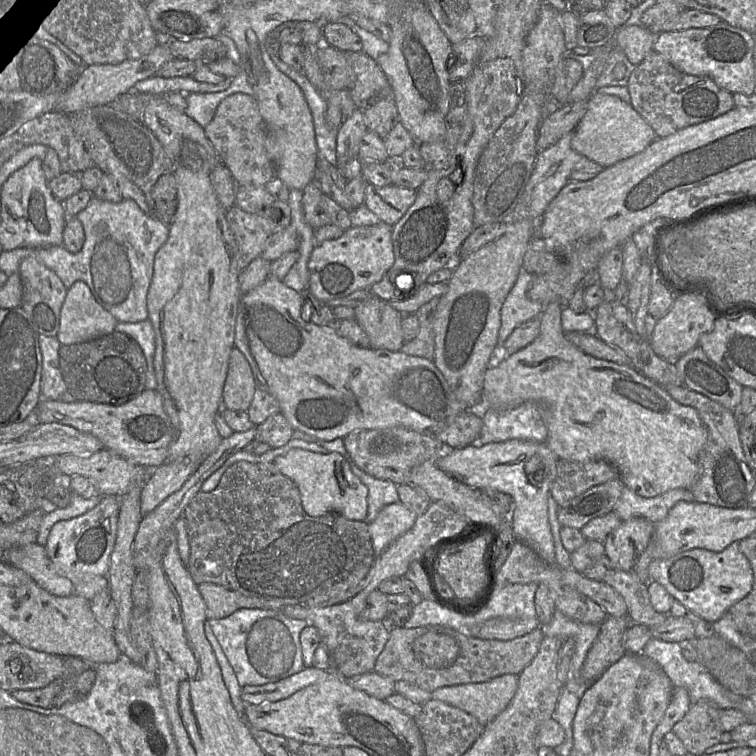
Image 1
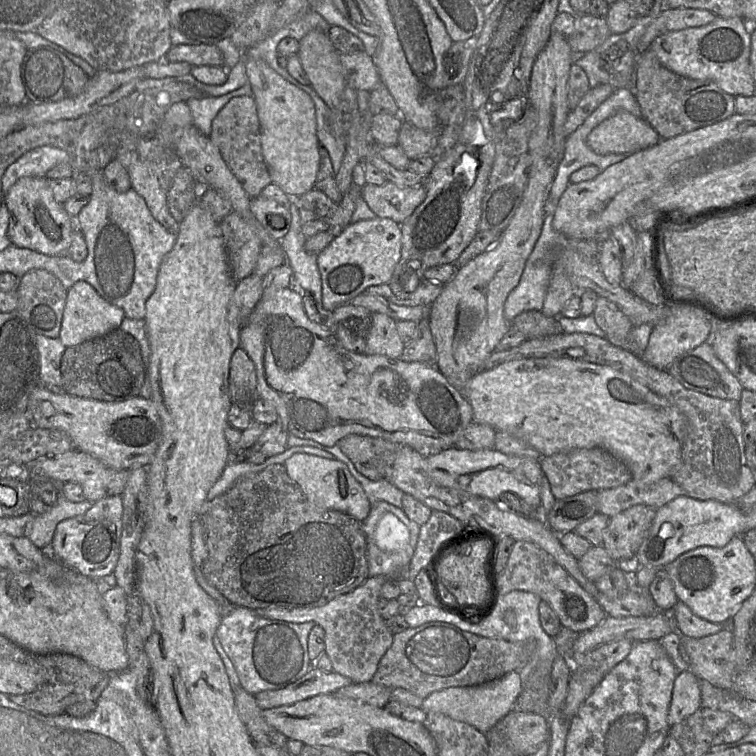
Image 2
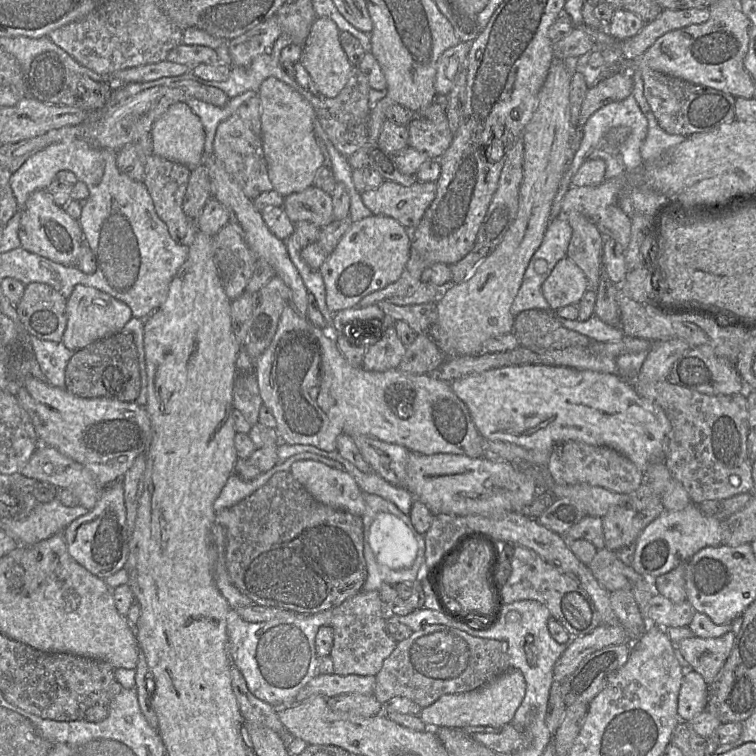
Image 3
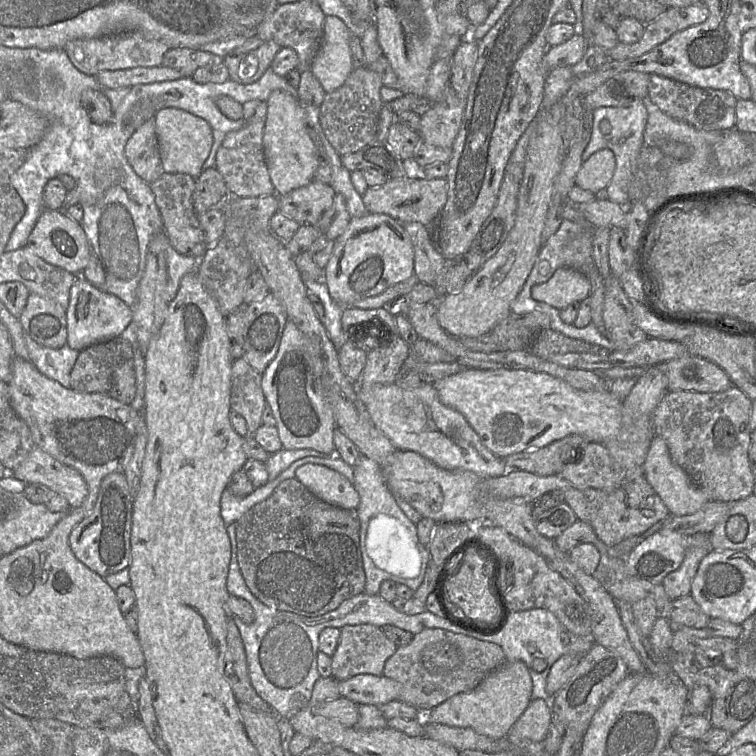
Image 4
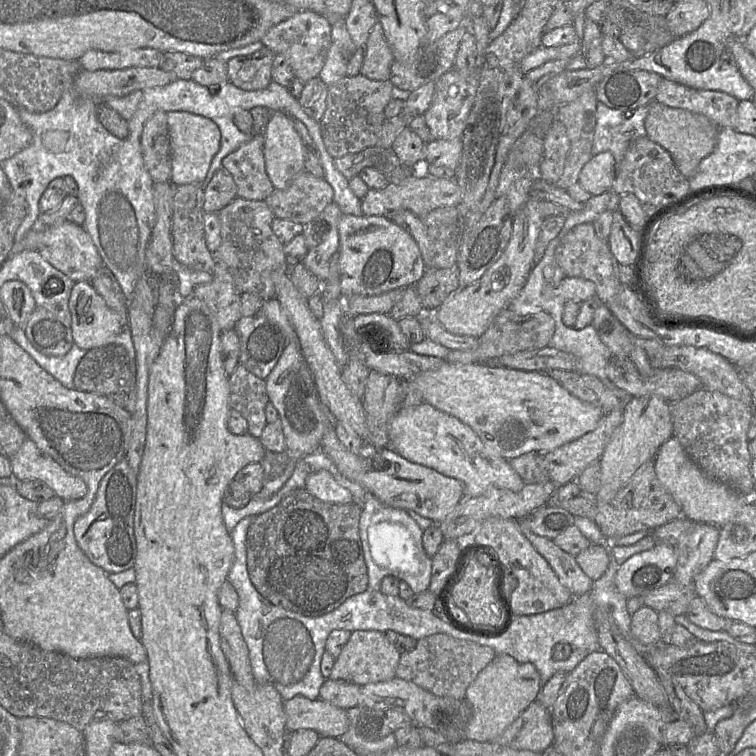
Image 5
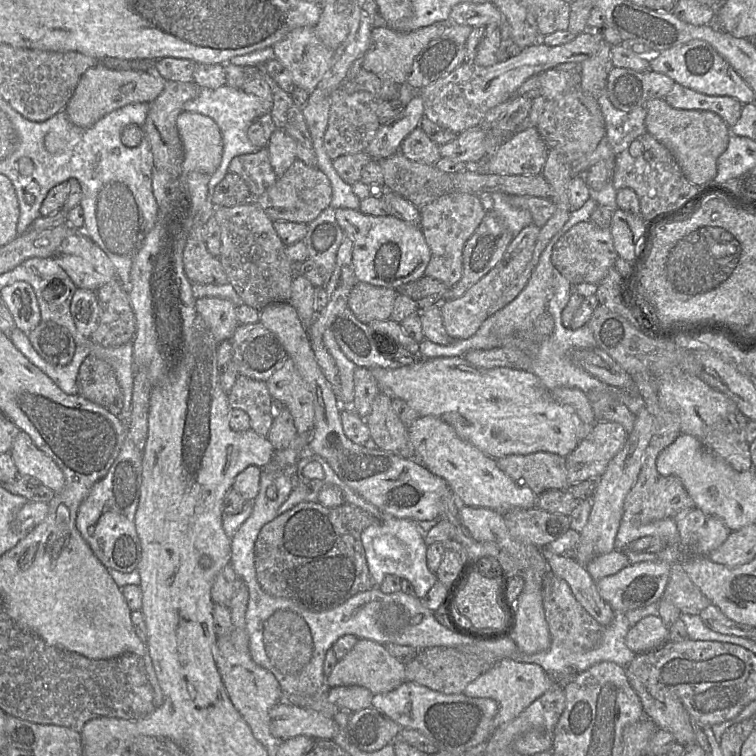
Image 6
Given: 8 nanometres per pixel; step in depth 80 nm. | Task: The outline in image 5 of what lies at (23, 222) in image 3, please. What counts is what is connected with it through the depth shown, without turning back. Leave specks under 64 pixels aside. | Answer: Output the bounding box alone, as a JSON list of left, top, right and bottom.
[39,219,105,283]

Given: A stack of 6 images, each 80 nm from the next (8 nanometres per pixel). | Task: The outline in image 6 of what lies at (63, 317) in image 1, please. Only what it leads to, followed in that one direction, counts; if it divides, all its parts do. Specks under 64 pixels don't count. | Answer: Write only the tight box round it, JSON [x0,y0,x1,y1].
[71,288,100,338]

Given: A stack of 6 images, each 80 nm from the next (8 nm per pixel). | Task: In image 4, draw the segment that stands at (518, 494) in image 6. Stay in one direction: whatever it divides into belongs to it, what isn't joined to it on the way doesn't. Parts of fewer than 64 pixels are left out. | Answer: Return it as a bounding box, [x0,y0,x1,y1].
[357,383,508,479]

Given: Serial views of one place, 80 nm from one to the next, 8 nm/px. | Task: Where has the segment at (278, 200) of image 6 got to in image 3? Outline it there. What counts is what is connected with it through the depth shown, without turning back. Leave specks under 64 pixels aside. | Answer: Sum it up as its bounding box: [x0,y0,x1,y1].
[282,185,334,228]

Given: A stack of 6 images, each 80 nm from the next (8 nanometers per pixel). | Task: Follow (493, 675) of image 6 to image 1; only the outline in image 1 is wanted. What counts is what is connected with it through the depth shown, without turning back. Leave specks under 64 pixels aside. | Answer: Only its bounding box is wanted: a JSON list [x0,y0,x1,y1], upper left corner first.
[431,674,519,727]

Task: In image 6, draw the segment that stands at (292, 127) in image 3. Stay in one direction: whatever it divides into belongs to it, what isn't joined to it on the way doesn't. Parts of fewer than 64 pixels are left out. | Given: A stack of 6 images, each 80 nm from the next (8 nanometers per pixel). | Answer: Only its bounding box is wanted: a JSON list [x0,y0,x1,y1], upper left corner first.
[267,128,297,178]

